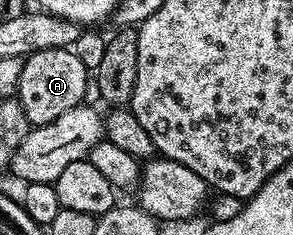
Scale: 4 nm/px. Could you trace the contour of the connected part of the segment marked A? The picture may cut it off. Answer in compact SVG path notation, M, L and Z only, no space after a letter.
M70 47L37 50L23 60L17 97L32 126L47 124L66 111L80 107L84 103L83 95L87 92L87 84L89 88L87 64L75 50Z

